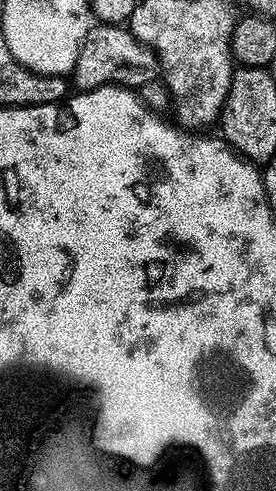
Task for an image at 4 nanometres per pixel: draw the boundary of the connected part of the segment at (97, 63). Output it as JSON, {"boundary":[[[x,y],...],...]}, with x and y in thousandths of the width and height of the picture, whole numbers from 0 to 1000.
{"boundary":[[[337,49],[283,104],[279,126],[254,151],[254,165],[279,183],[351,181],[373,173],[500,177],[569,163],[572,126],[562,108],[518,92],[475,59],[449,51]]]}

